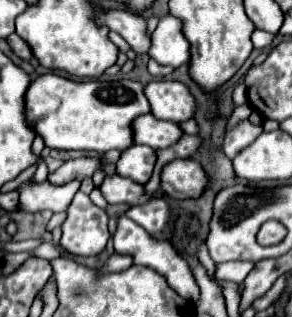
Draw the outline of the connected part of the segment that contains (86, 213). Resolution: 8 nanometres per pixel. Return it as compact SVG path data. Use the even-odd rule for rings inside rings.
M78 192L72 204L66 208L60 246L72 256L86 258L100 254L108 238L110 232L106 212L94 206L86 194Z

